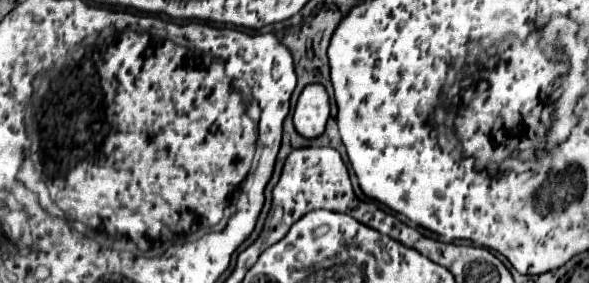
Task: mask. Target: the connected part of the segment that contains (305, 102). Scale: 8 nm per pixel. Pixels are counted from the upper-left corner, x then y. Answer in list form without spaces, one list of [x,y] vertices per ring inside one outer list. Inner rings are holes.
[[[321,83],[307,85],[297,101],[293,123],[303,137],[317,137],[323,133],[329,119],[329,95]]]

